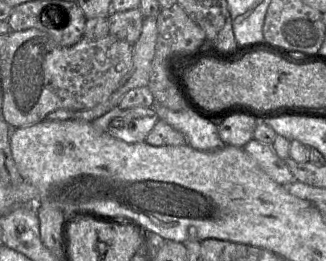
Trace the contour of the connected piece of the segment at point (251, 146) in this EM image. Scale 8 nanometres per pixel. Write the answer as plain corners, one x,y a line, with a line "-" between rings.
251,139
243,149
275,182
281,185
296,182
286,161
281,159
270,145

